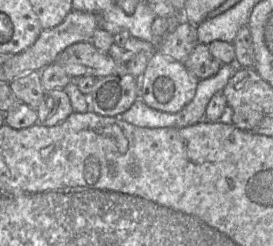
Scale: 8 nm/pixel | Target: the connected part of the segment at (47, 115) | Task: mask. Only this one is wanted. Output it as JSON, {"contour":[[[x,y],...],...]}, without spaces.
{"contour":[[[63,89],[45,91],[36,110],[37,123],[44,126],[55,126],[73,112],[69,96]]]}

